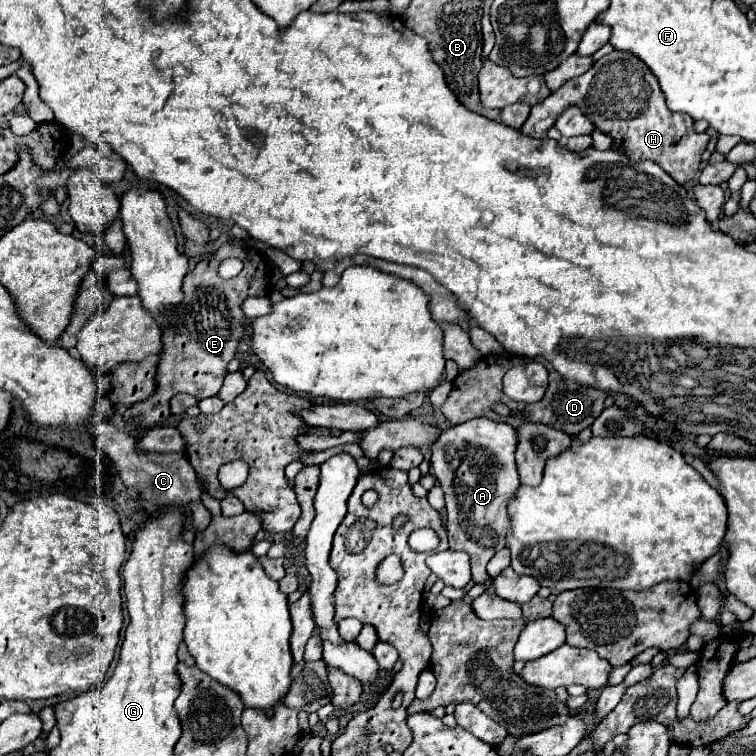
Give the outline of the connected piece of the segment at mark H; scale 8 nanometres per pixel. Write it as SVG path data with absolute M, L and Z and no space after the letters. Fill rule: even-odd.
M617 50L607 54L605 58L597 60L585 74L565 82L565 86L561 86L557 92L551 92L551 96L535 104L527 122L521 126L521 132L531 138L545 138L547 130L569 104L581 106L593 124L613 140L613 150L625 152L633 160L651 160L659 164L679 184L685 184L695 176L701 154L709 142L709 134L695 132L691 116L669 112L657 78L649 72L649 68L645 68L645 64L641 64L641 60ZM615 54L623 56L609 58ZM611 92L617 92L615 98Z

